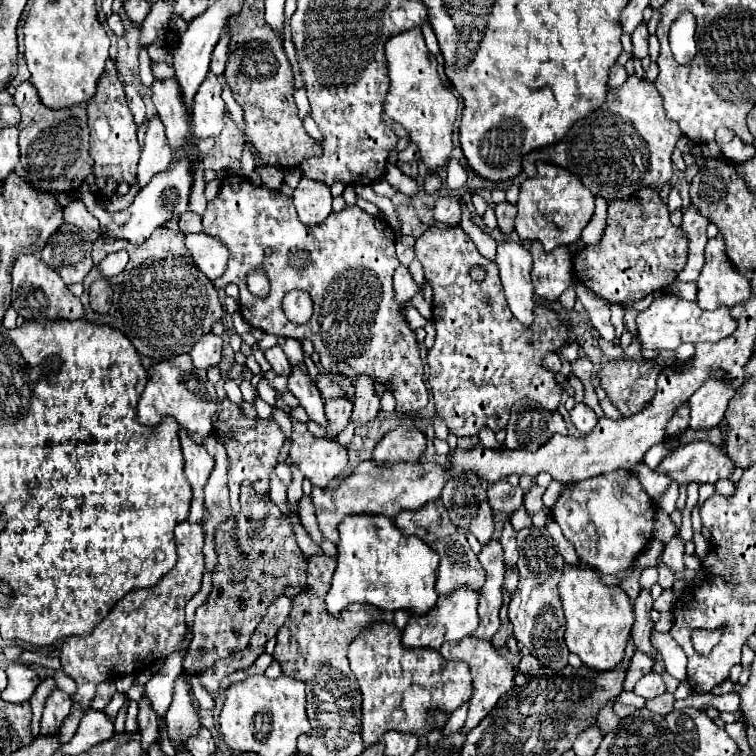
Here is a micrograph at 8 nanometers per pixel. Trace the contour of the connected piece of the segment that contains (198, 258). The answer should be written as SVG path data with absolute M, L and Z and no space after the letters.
M205 232L187 234L185 246L189 246L189 252L193 254L193 260L197 262L197 266L205 272L205 276L209 280L215 280L225 272L229 250L215 236L209 236Z

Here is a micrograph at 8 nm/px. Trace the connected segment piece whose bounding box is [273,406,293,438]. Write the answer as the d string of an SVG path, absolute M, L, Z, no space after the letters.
M274 406L273 407L273 419L280 426L282 430L284 430L284 434L286 438L289 438L292 433L292 421L289 416L280 408Z

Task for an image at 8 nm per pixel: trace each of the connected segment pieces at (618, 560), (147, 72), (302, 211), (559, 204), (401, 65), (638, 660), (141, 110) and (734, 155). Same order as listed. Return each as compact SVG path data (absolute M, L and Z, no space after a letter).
M615 470L611 474L603 474L576 483L568 484L559 494L553 506L553 520L561 526L563 536L575 546L581 564L597 568L601 574L617 574L625 572L643 546L651 538L655 508L651 498L641 490L637 478L627 470Z
M145 46L139 52L139 76L142 83L147 87L151 87L155 80L150 63L151 59L148 54L148 48Z
M301 178L299 186L293 192L293 202L297 208L299 220L309 226L323 222L329 216L331 200L333 196L329 192L329 186L311 178Z
M537 162L537 174L521 184L515 230L523 242L539 240L543 248L551 252L555 246L561 244L569 246L577 242L581 230L587 226L591 216L593 216L593 194L583 186L583 182L561 166Z
M421 28L405 30L385 44L387 68L391 78L391 88L385 100L385 114L399 122L411 136L411 142L417 144L423 164L435 172L441 168L453 150L453 124L457 118L457 98L443 86L437 74L437 60L427 50Z
M635 650L635 656L631 658L631 666L629 666L629 670L627 670L627 678L625 678L623 688L625 688L625 690L633 690L635 682L637 682L643 674L651 672L651 668L653 668L653 658L651 658L649 654L643 654L641 650Z
M127 84L125 86L125 94L127 94L127 102L129 102L129 108L133 112L133 118L135 118L135 124L143 124L145 122L145 104L141 100L141 94L137 92L137 88L133 84Z
M719 128L719 130L715 132L715 140L717 140L717 146L721 148L721 152L723 152L727 158L735 160L735 162L745 162L745 160L749 160L749 158L755 156L753 146L745 146L745 144L743 144L731 130L727 130L727 128Z

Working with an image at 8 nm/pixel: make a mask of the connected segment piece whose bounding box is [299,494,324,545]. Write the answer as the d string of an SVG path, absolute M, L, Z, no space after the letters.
M304 494L299 501L299 506L299 515L305 530L310 535L311 539L316 544L320 545L324 538L319 531L311 496Z

